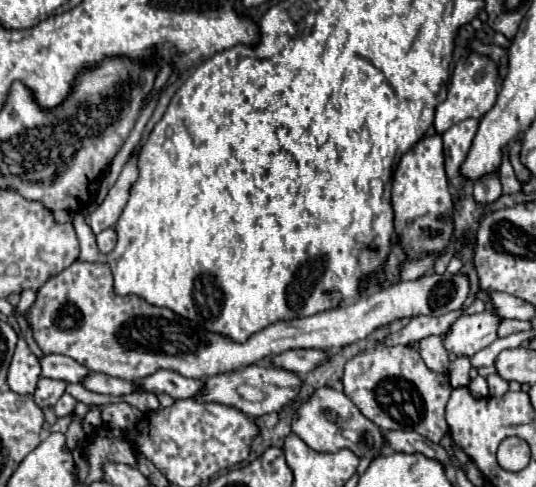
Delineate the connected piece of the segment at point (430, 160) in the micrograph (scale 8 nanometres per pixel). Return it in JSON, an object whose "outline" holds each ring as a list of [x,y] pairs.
{"outline":[[[438,133],[422,137],[410,151],[406,151],[400,157],[400,163],[392,175],[392,207],[394,207],[396,233],[406,237],[414,253],[434,253],[434,255],[444,253],[454,233],[452,227],[454,199],[444,171],[442,137]]]}

